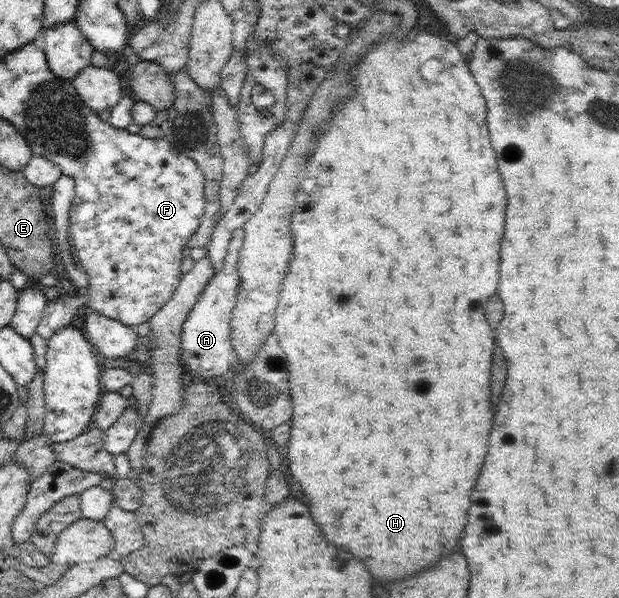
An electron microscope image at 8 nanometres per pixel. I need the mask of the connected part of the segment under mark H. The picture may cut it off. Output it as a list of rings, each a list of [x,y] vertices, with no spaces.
[[[431,26],[427,28],[419,27],[418,30],[408,37],[400,37],[398,33],[390,33],[387,37],[376,37],[378,43],[369,45],[366,54],[362,57],[352,69],[350,69],[350,79],[354,83],[354,93],[342,99],[338,99],[336,109],[332,111],[334,116],[325,125],[322,130],[322,139],[316,141],[315,152],[309,154],[308,164],[301,174],[299,183],[296,188],[295,207],[290,217],[290,228],[294,237],[294,250],[290,261],[289,271],[283,278],[281,283],[281,293],[276,307],[276,322],[274,325],[274,333],[277,342],[281,343],[280,347],[285,353],[289,365],[289,387],[291,389],[290,399],[292,401],[292,417],[290,440],[284,450],[284,459],[286,460],[289,474],[293,475],[295,482],[301,483],[303,493],[307,493],[309,499],[309,511],[313,515],[313,519],[317,521],[317,525],[321,527],[321,531],[325,533],[327,541],[343,547],[347,553],[355,555],[355,557],[365,557],[361,559],[367,569],[371,571],[373,579],[377,581],[391,581],[391,579],[401,579],[401,577],[409,577],[413,573],[425,571],[427,567],[435,565],[445,553],[453,553],[459,549],[459,541],[463,539],[463,531],[465,531],[465,523],[467,523],[467,511],[471,507],[471,489],[477,483],[481,465],[485,461],[487,455],[487,445],[489,445],[489,431],[493,427],[493,409],[491,409],[491,351],[493,351],[493,333],[491,327],[485,319],[485,303],[491,299],[491,295],[497,291],[499,285],[499,245],[501,245],[501,237],[503,237],[503,225],[505,225],[505,209],[507,209],[507,195],[505,195],[505,187],[503,187],[503,179],[497,171],[497,161],[495,161],[495,151],[489,143],[489,133],[487,133],[487,123],[485,123],[485,99],[481,95],[481,89],[477,87],[473,74],[468,66],[468,57],[463,56],[457,44],[449,41],[451,36],[440,36],[431,31]]]

